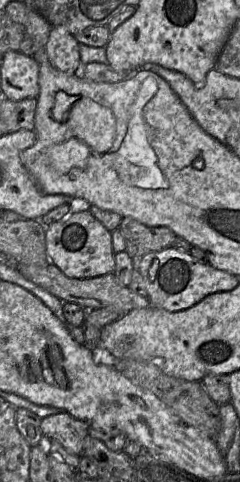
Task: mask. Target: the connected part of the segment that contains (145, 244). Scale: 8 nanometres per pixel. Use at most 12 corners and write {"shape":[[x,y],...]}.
{"shape":[[123,217],[119,231],[135,261],[172,247],[176,235]]}

